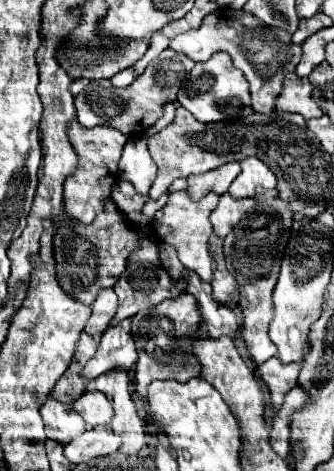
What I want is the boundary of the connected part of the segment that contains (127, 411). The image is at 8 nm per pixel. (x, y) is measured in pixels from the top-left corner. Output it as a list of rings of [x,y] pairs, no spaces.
[[[114,371],[100,375],[94,381],[94,389],[102,391],[112,404],[114,410],[114,419],[108,429],[116,433],[126,433],[130,441],[126,441],[120,451],[126,455],[138,453],[142,445],[146,443],[146,433],[144,433],[144,422],[138,416],[135,403],[130,393],[130,379],[126,371]]]

